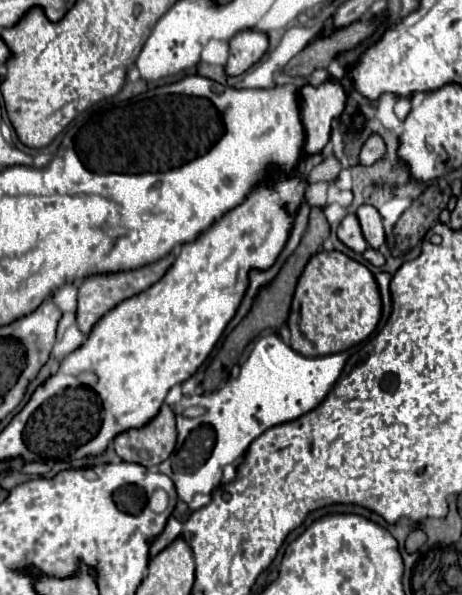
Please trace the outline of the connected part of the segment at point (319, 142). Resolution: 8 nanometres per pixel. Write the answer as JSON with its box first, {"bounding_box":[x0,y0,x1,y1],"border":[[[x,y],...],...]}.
{"bounding_box":[300,81,346,155],"border":[[[324,81],[320,87],[300,89],[302,123],[306,129],[306,155],[320,153],[330,139],[330,121],[340,117],[346,103],[346,89],[340,81]]]}

